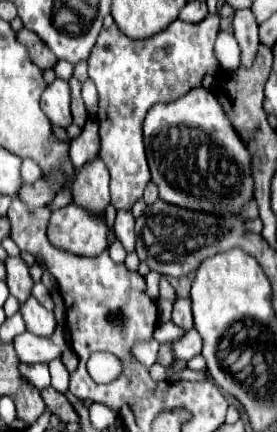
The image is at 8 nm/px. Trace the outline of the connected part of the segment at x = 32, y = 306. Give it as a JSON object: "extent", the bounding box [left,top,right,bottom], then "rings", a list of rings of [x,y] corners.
{"extent":[20,296,56,338],"rings":[[[30,296],[26,300],[26,304],[20,308],[24,322],[26,322],[26,330],[36,334],[36,336],[44,336],[48,338],[54,330],[56,330],[56,322],[54,322],[54,314],[44,310],[44,306],[38,304],[38,300],[34,296]]]}

